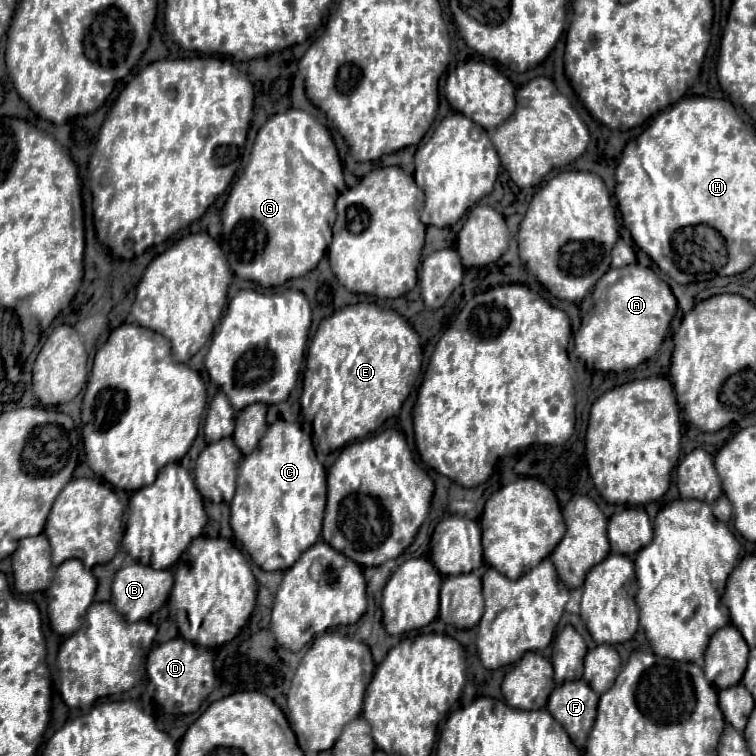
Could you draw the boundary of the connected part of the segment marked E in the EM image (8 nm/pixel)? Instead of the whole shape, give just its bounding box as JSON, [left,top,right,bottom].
[300,302,420,455]

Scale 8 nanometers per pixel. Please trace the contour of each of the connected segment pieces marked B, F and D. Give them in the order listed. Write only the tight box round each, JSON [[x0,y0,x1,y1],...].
[[112,564,174,622],[548,680,598,748],[146,638,214,714]]

